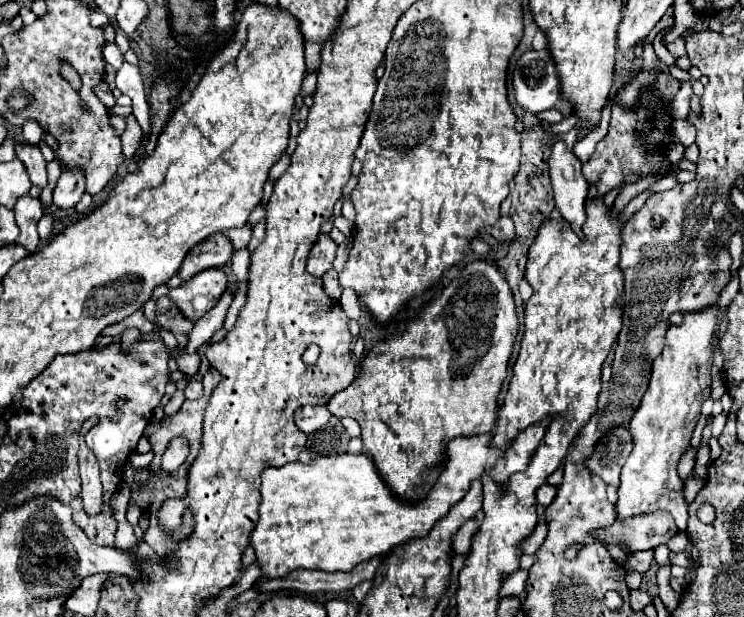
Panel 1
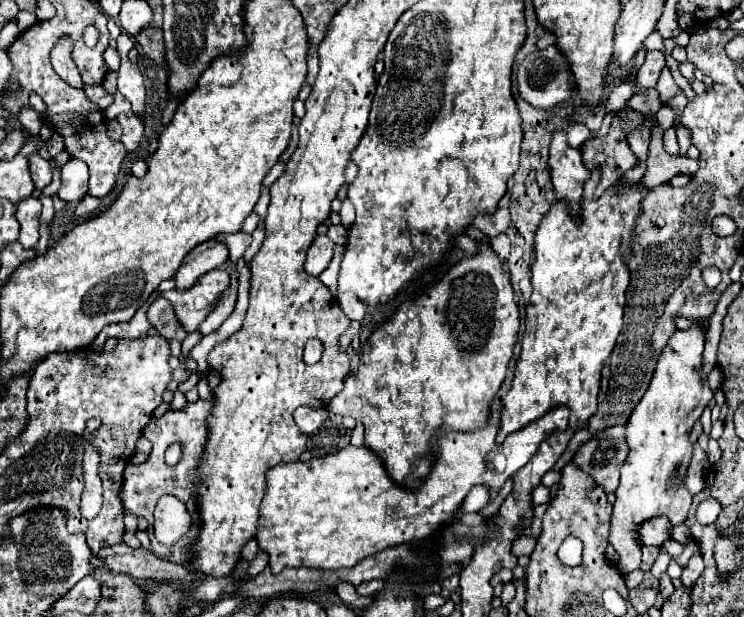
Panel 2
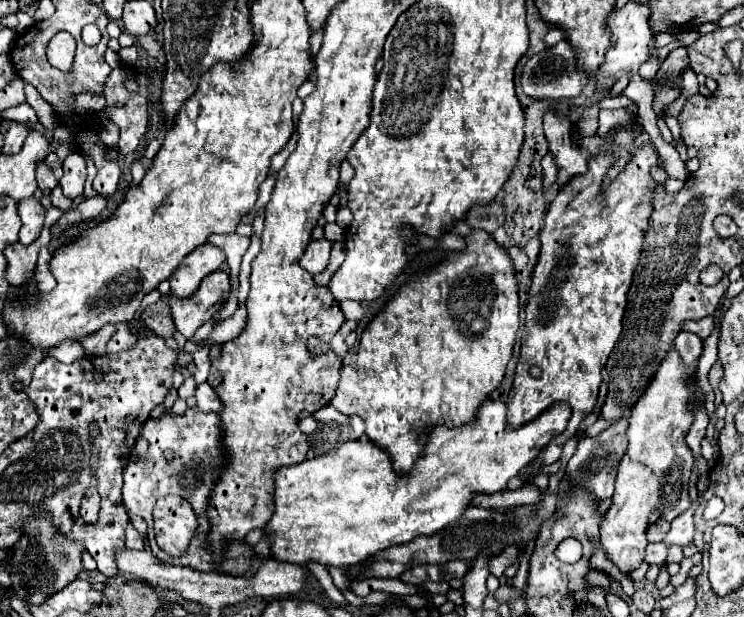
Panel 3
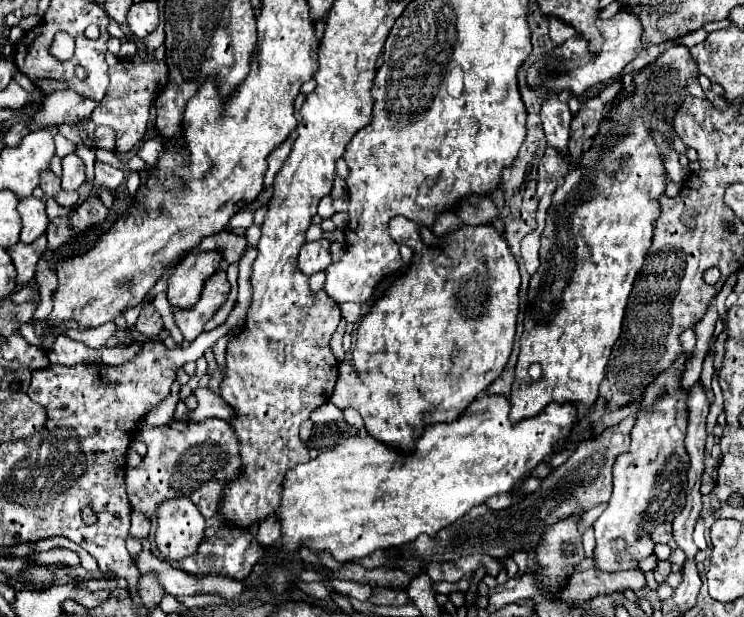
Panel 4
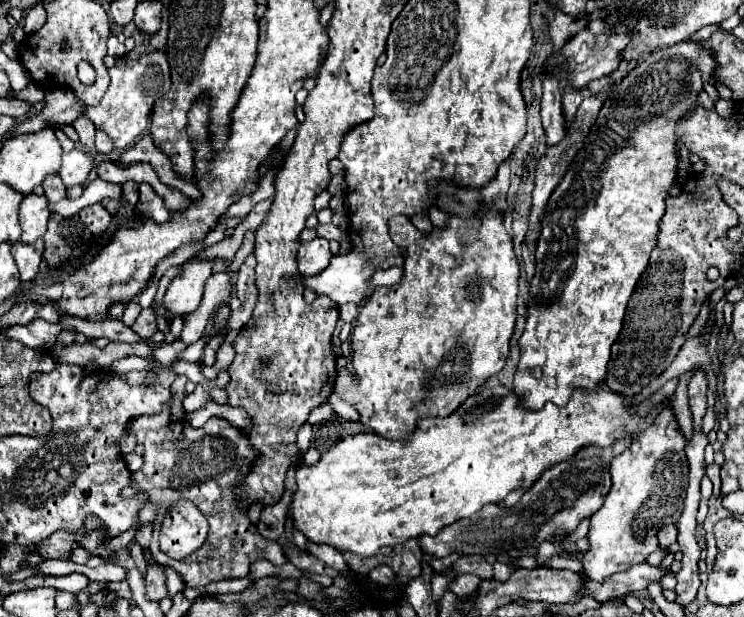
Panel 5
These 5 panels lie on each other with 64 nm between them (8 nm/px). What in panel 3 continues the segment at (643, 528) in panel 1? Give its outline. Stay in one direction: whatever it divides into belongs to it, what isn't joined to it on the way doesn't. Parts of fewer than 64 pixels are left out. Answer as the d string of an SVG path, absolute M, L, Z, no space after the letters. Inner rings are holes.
M658 520L658 522L650 524L650 526L648 526L648 530L646 530L648 542L664 542L664 538L666 538L668 530L670 530L670 524L668 524L666 520Z

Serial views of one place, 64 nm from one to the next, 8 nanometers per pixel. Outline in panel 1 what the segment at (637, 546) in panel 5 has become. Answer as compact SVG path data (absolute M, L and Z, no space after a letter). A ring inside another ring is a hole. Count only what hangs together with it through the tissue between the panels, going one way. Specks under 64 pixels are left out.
M718 304L706 306L704 310L698 310L698 312L686 312L682 316L684 316L684 322L680 326L668 328L664 336L666 338L664 350L658 358L652 360L652 376L650 376L648 390L642 396L642 402L628 428L634 436L634 450L628 456L622 468L622 474L620 474L616 512L618 512L618 518L622 520L630 516L638 516L638 514L652 514L658 510L668 510L670 514L686 514L688 518L688 508L686 508L686 500L682 494L684 484L678 478L676 466L678 466L682 452L690 444L692 432L700 418L702 402L710 398L710 368L712 368L712 356L714 356L712 338L714 338L714 328L718 320Z

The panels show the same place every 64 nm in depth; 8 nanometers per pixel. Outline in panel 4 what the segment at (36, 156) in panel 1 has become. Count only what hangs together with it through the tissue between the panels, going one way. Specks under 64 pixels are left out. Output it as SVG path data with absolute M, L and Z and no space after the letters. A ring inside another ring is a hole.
M42 170L40 172L40 188L44 190L46 196L54 196L56 192L60 192L60 178L56 178L50 170Z

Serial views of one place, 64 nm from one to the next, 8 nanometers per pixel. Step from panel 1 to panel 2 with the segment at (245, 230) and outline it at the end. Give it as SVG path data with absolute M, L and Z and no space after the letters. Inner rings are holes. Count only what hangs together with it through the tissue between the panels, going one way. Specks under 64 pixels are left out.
M246 232L218 234L216 238L228 246L228 250L230 250L230 264L232 264L232 268L236 268L236 260L244 254L244 250L246 250L246 248L250 246L250 242L252 242L250 234L246 234Z

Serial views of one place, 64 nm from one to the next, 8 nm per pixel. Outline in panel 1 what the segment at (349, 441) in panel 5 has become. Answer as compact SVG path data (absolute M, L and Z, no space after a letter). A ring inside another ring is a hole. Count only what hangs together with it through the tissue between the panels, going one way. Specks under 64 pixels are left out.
M532 424L532 428L524 430L506 452L496 450L494 454L488 448L492 434L452 440L438 482L428 498L416 506L392 496L384 480L378 476L374 462L366 454L342 454L316 458L310 464L288 462L280 468L266 468L260 486L260 518L250 534L250 546L254 548L256 562L262 570L262 576L256 582L262 578L286 578L294 570L320 570L330 574L350 572L360 562L382 556L412 538L426 536L432 526L464 498L472 480L490 472L498 458L504 458L504 470L494 474L496 482L506 482L510 474L522 472L542 436L544 424Z

